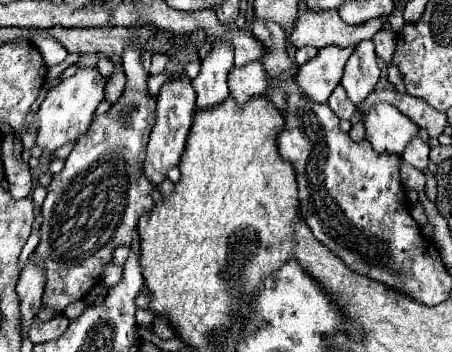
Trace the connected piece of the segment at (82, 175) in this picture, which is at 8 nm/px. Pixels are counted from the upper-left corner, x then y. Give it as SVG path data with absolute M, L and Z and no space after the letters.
M129 44L123 50L123 70L127 76L123 96L111 106L109 112L95 116L87 134L75 142L65 166L47 186L47 196L41 206L41 240L39 246L33 250L29 260L45 270L45 292L43 292L43 306L53 308L55 312L63 312L67 304L81 300L95 284L99 284L103 268L111 262L111 254L117 246L129 246L133 240L133 232L137 230L139 216L151 212L153 198L151 192L157 190L143 176L143 160L145 148L155 124L155 108L157 100L147 90L149 74L143 68L141 52L135 44Z

